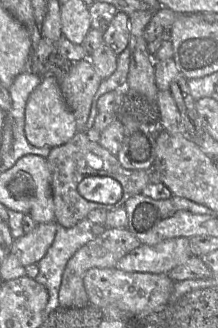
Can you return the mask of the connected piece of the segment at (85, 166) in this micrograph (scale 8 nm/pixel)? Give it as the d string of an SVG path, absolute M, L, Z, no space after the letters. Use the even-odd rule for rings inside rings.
M78 131L67 143L52 148L46 159L51 174L55 222L66 228L72 228L81 220L87 219L88 214L95 209L111 211L123 208L129 198L142 194L147 185L161 183L160 169L126 169L120 164L116 155L111 154L99 142L91 141L84 131ZM91 176L109 177L120 183L123 195L117 205L99 205L81 196L78 191L79 184Z

